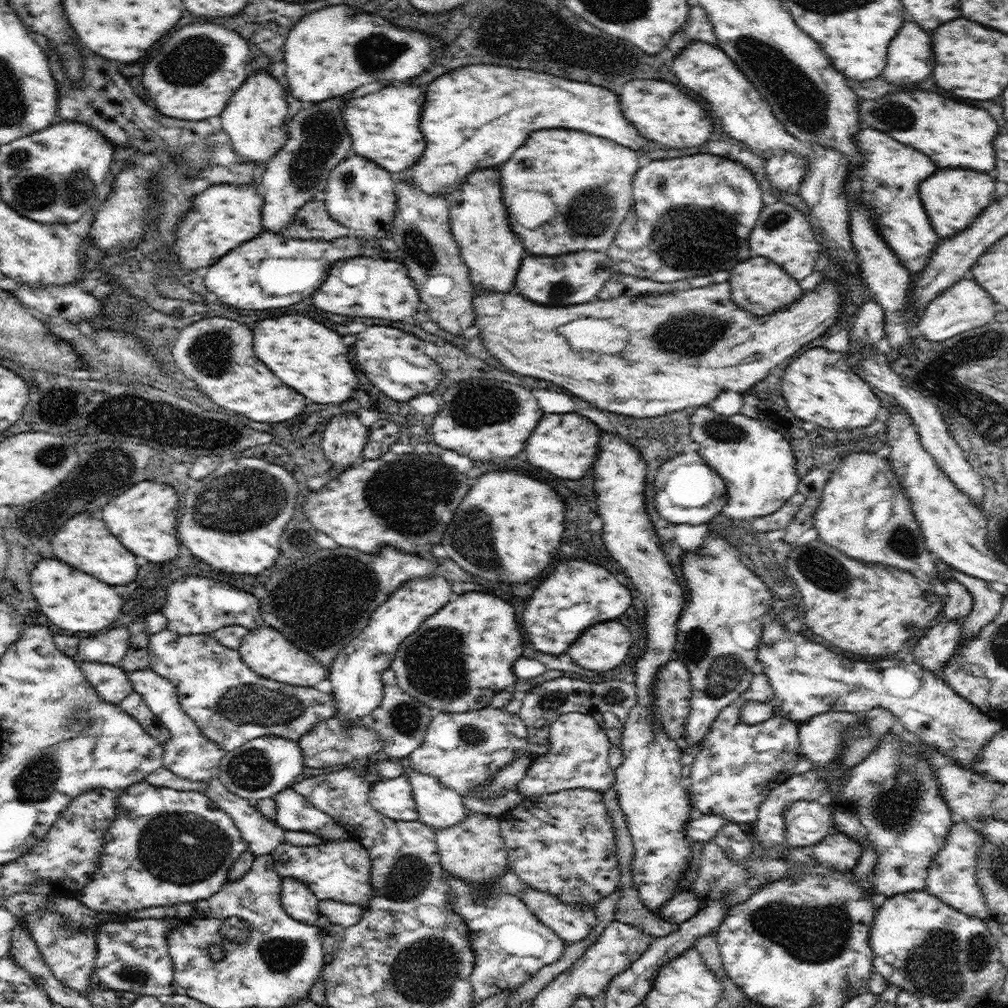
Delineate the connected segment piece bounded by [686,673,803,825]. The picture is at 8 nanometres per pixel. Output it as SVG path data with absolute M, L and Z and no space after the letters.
M756 674L750 686L742 694L724 708L709 731L702 739L702 748L696 755L690 768L690 776L687 779L688 792L690 793L692 806L695 806L704 814L719 814L727 818L729 822L736 824L754 824L758 811L769 792L784 784L790 776L794 775L796 763L803 758L799 741L799 722L784 718L784 716L772 716L768 720L758 724L747 724L740 720L740 712L746 702L755 700L758 703L766 703L774 700L774 691L768 678L764 674Z

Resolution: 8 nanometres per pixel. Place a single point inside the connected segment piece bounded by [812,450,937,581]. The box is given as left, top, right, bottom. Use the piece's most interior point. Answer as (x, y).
(864, 512)

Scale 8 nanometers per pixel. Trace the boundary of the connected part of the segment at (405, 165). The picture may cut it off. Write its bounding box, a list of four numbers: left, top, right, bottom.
[342,84,427,176]

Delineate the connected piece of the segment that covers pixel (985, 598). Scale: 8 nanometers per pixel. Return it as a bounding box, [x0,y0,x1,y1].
[949,567,1003,648]

